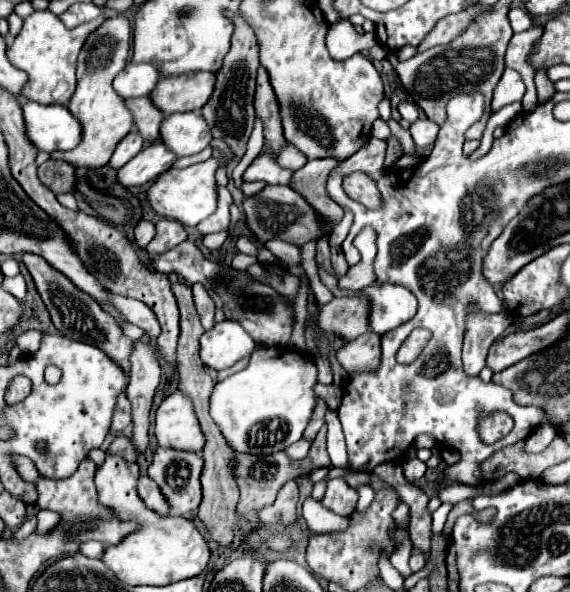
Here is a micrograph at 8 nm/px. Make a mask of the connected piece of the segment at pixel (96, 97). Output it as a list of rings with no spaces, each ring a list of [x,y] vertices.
[[[124,16],[104,20],[88,38],[86,50],[78,54],[78,86],[68,102],[68,110],[82,122],[82,142],[68,152],[56,151],[51,159],[78,164],[78,168],[102,168],[108,164],[116,144],[134,128],[130,110],[114,92],[112,80],[126,66],[130,54],[130,22]]]

